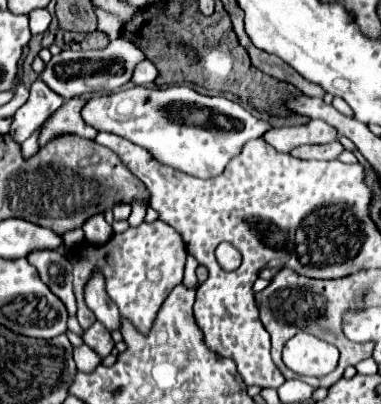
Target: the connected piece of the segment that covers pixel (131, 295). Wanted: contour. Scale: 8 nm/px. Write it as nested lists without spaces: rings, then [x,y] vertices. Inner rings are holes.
[[[162,221],[154,223],[142,223],[136,229],[128,229],[124,233],[112,235],[112,239],[100,247],[92,245],[80,245],[76,247],[78,261],[72,263],[74,267],[74,293],[78,301],[78,321],[84,325],[92,325],[94,313],[84,303],[84,285],[88,283],[94,267],[102,271],[106,277],[106,291],[110,299],[118,305],[120,315],[130,319],[134,325],[138,325],[142,331],[150,329],[150,323],[154,323],[158,309],[162,307],[168,293],[182,281],[184,277],[184,265],[186,265],[186,247],[182,239],[178,239],[178,233],[172,227],[166,227]]]

